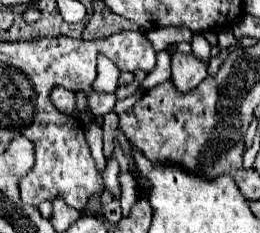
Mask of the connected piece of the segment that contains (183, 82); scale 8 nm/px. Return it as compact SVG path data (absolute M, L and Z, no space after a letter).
M174 53L172 55L172 81L180 91L192 91L208 77L206 61L198 59L194 53Z

